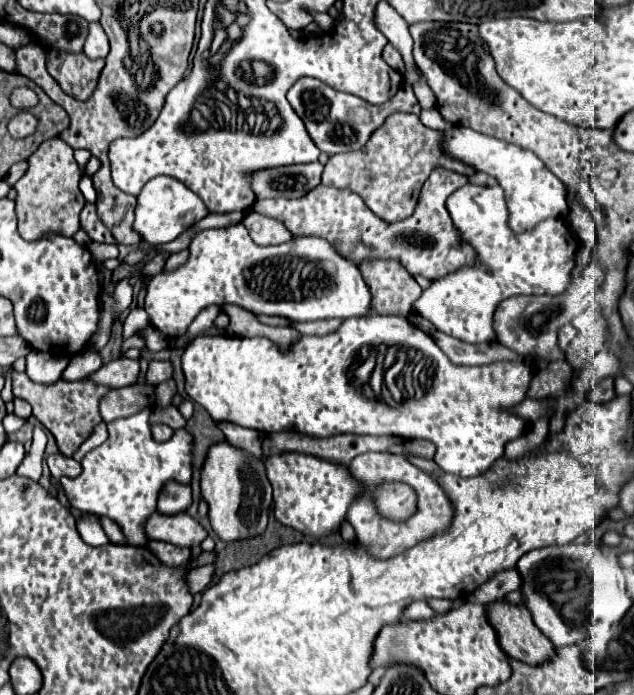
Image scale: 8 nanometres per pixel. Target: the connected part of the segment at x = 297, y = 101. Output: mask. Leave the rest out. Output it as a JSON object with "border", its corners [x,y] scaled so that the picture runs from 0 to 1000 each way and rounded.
{"border":[[[475,112],[468,115],[459,129],[453,132],[453,141],[462,153],[462,158],[472,164],[472,170],[481,176],[481,184],[497,204],[497,210],[525,224],[535,219],[554,219],[554,216],[569,216],[579,201],[585,199],[585,190],[591,190],[604,173],[610,173],[623,161],[651,161],[661,164],[664,153],[651,135],[651,127],[645,121],[636,121],[636,127],[620,138],[620,144],[601,150],[601,153],[585,153],[573,141],[563,141],[547,132],[535,132],[516,121],[509,121],[500,112]]]}

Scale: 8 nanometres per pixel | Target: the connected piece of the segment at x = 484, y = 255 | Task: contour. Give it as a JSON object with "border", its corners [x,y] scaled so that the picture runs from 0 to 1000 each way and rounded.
{"border":[[[743,262],[708,282],[705,302],[727,340],[752,357],[762,383],[730,386],[680,406],[651,437],[651,449],[683,463],[689,475],[746,495],[778,489],[781,481],[768,481],[768,475],[774,472],[778,449],[790,432],[815,423],[885,423],[894,417],[904,388],[901,373],[913,351],[888,314],[864,314],[847,322],[841,334],[809,337],[800,325],[793,271],[752,268]]]}

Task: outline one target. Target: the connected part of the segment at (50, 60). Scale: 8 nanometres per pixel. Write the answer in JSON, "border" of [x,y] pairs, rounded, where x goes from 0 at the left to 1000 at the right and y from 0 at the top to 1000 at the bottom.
{"border":[[[74,75],[74,101],[93,124],[121,144],[140,144],[153,127],[166,86],[140,86],[134,78]]]}

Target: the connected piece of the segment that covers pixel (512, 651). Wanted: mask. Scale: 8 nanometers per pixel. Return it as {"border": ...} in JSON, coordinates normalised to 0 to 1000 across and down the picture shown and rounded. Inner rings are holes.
{"border":[[[778,866],[771,872],[771,892],[790,915],[790,932],[797,938],[838,958],[866,953],[875,944],[872,924],[841,898],[831,875],[809,875],[806,869]]]}

